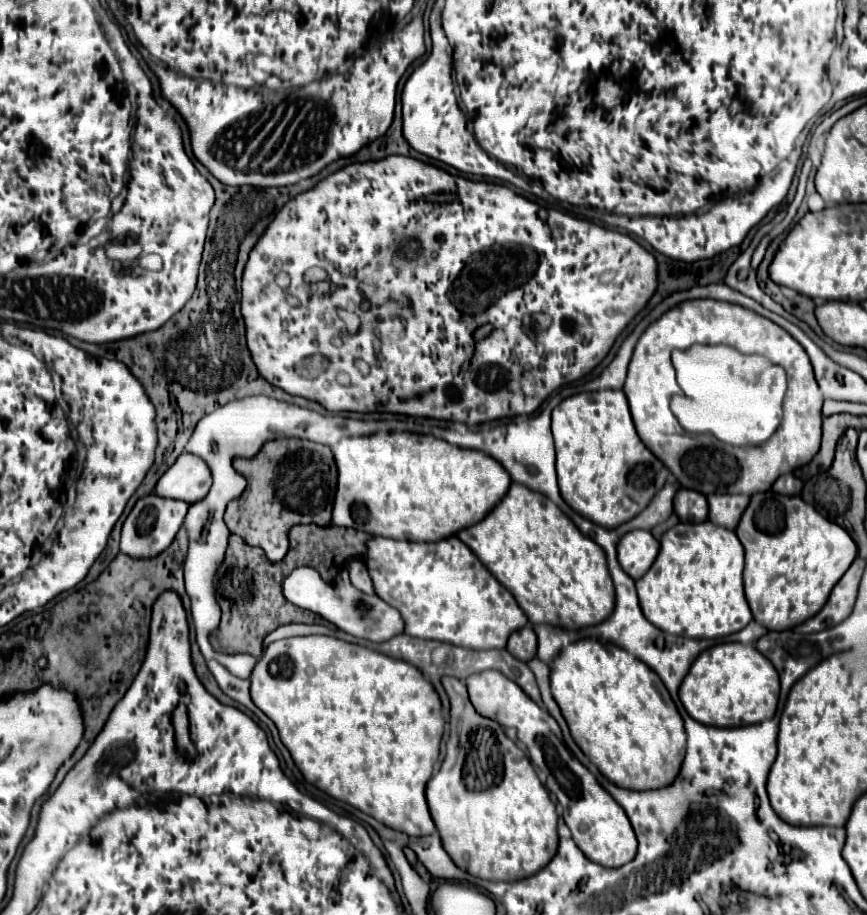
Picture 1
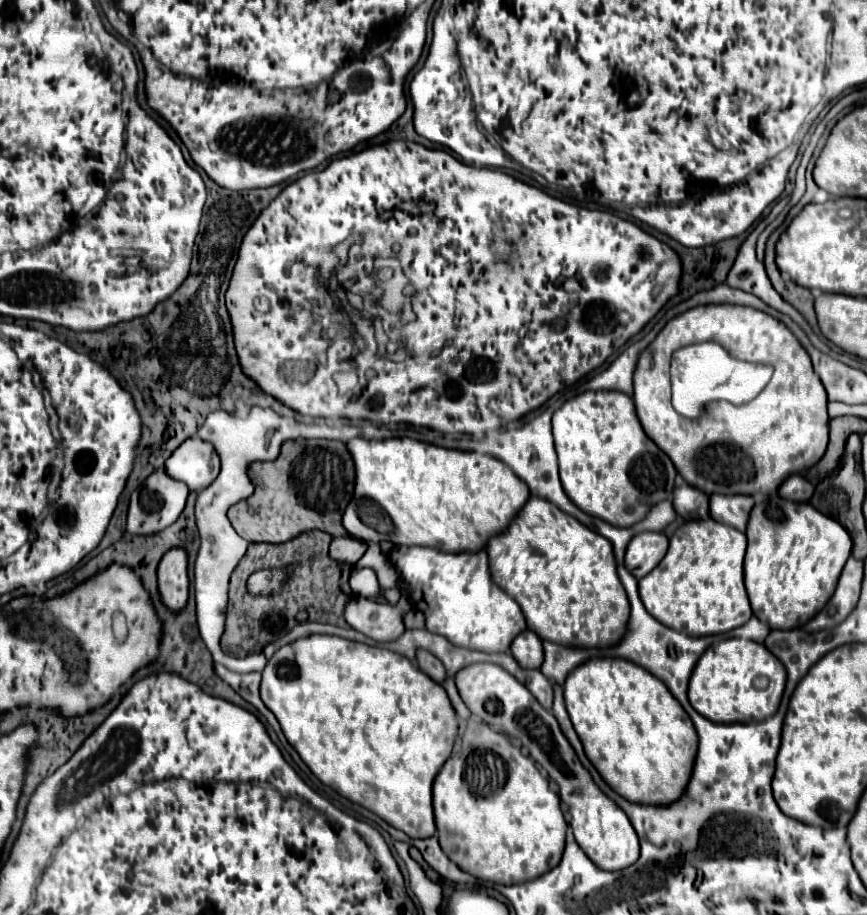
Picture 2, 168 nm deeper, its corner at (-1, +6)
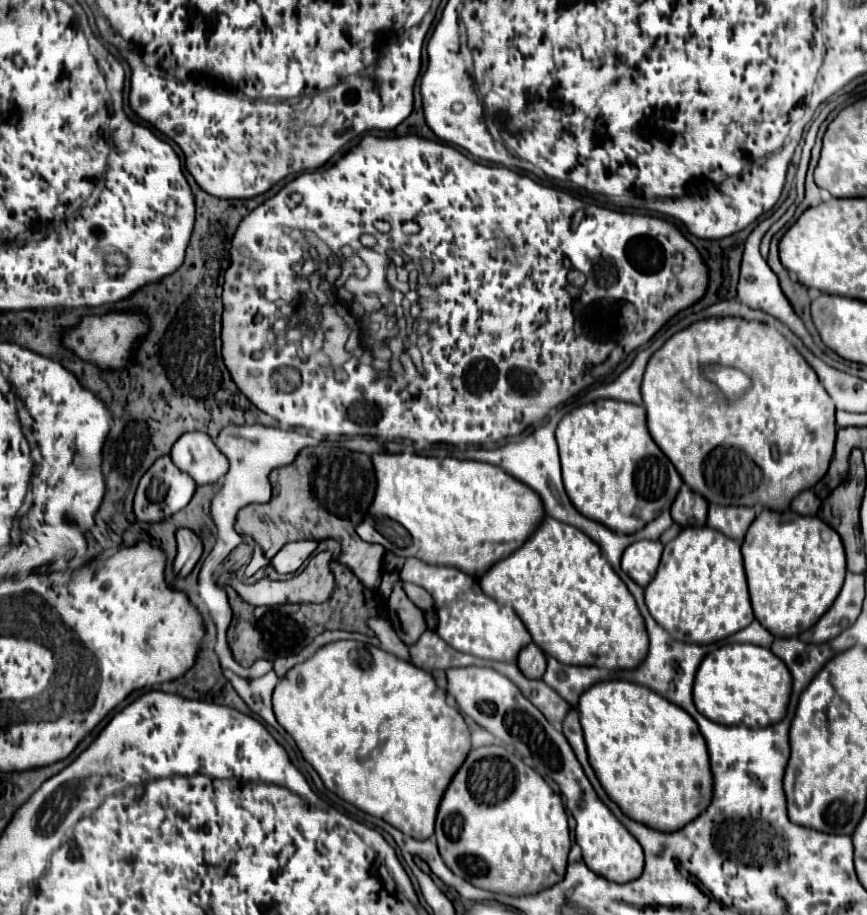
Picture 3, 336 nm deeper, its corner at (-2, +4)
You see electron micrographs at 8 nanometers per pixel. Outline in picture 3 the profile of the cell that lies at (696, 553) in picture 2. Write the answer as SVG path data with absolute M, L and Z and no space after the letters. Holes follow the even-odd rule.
M708 526L684 528L664 546L660 568L646 586L646 606L674 638L712 644L746 628L752 620L740 544Z

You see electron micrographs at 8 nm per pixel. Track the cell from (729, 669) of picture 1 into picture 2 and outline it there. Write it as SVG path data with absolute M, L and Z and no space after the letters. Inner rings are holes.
M727 638L711 644L689 680L689 702L713 722L759 722L773 716L785 688L783 664L759 642Z

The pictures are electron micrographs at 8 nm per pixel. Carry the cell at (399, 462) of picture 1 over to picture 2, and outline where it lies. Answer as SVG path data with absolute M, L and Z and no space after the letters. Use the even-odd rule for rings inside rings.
M359 436L349 440L347 448L357 468L357 480L353 498L343 512L343 526L349 534L369 544L391 540L405 546L431 546L443 552L475 552L485 548L489 536L503 532L509 520L513 520L513 514L531 496L527 484L509 466L487 454L441 448L413 438L365 440Z

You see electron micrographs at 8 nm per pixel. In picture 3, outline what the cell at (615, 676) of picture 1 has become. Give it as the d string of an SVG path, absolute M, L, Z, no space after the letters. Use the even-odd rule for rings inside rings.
M612 680L598 682L588 692L584 692L580 696L578 712L588 746L590 766L594 768L610 800L616 802L628 818L634 818L634 822L646 822L646 826L654 826L656 830L674 832L690 824L690 820L698 818L698 814L706 812L714 790L710 758L704 736L700 734L698 724L690 718L690 714L686 714L686 710L674 706L646 686Z

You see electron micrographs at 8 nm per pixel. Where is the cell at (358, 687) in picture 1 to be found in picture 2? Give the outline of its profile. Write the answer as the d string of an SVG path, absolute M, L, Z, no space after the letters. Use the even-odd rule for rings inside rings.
M301 636L281 646L267 660L261 678L261 700L279 720L287 742L325 786L371 810L411 838L435 834L431 784L451 754L457 718L441 684L417 670L405 656L339 636Z

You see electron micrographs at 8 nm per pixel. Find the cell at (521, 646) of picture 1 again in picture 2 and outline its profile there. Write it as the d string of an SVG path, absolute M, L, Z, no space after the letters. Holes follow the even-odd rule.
M523 630L511 644L511 654L523 668L539 668L543 664L541 638L533 630Z

